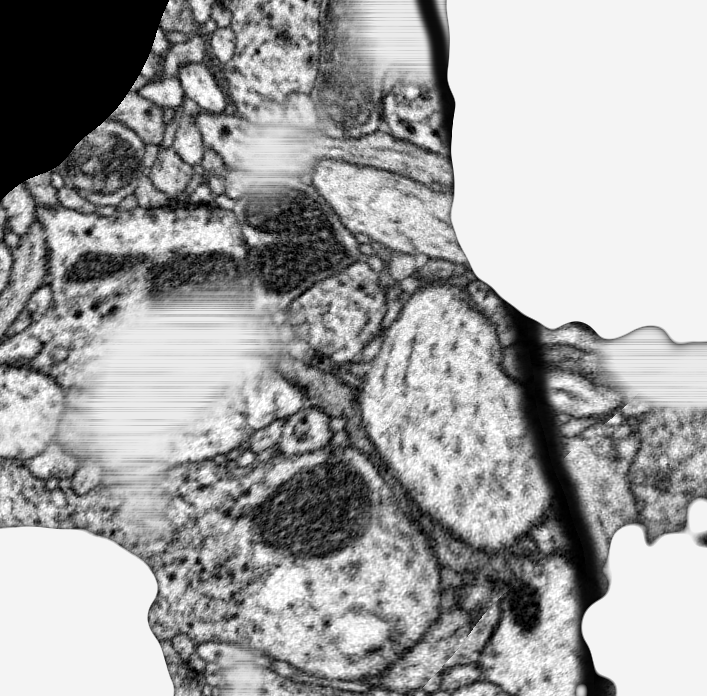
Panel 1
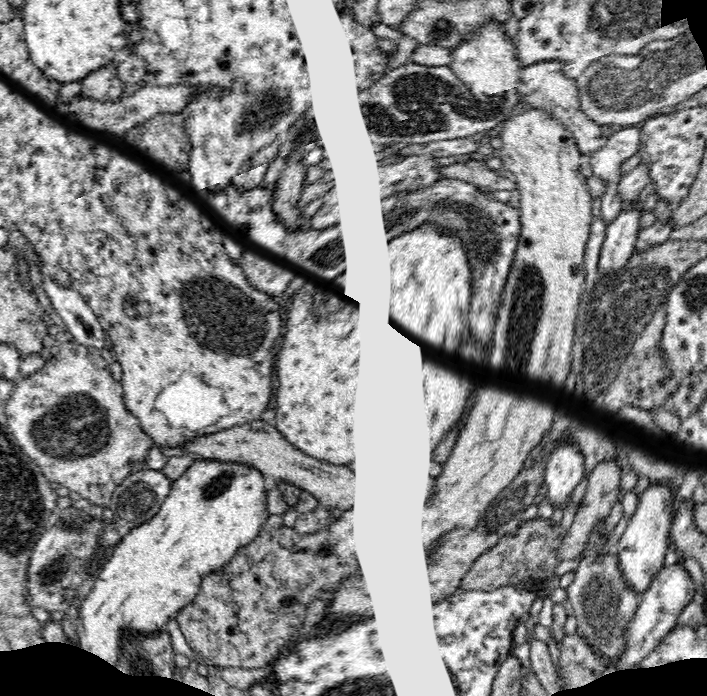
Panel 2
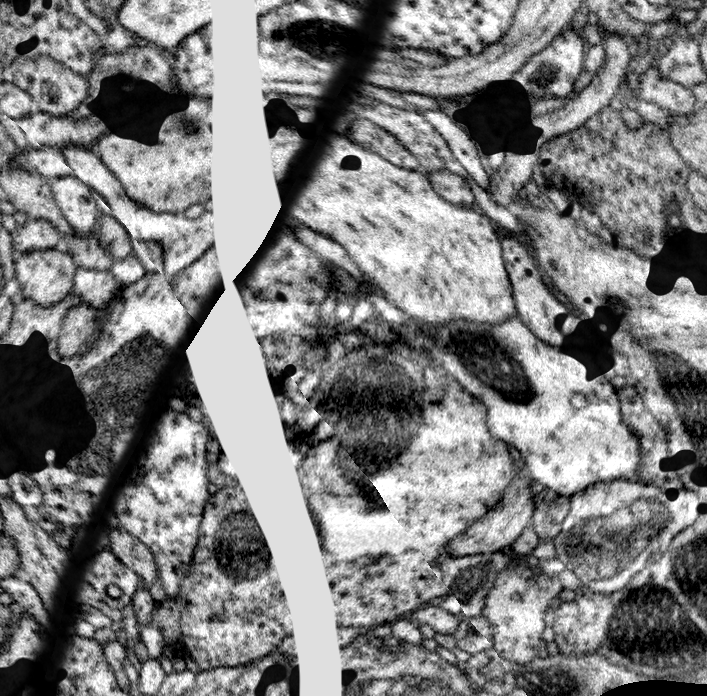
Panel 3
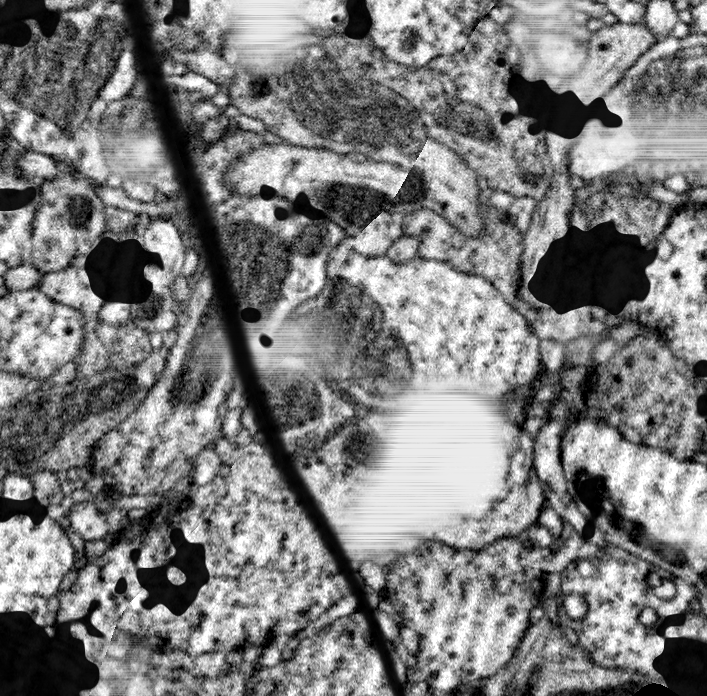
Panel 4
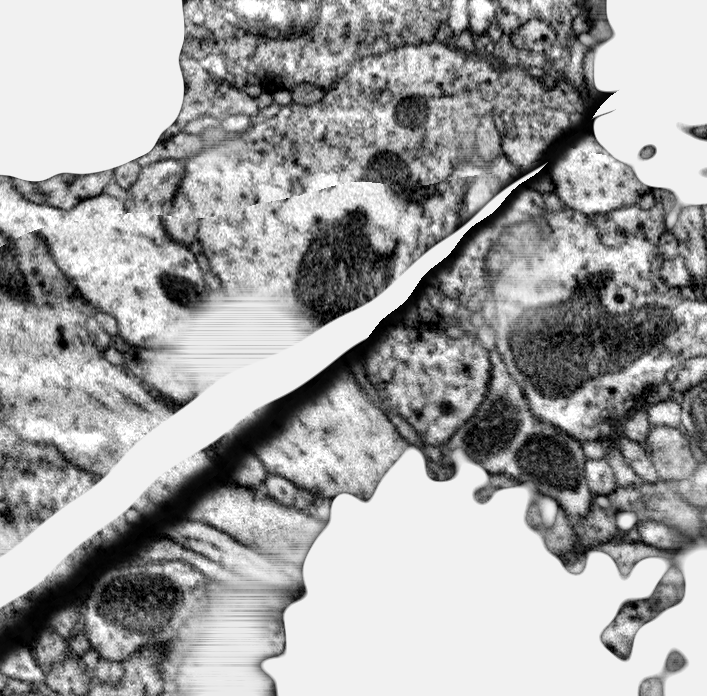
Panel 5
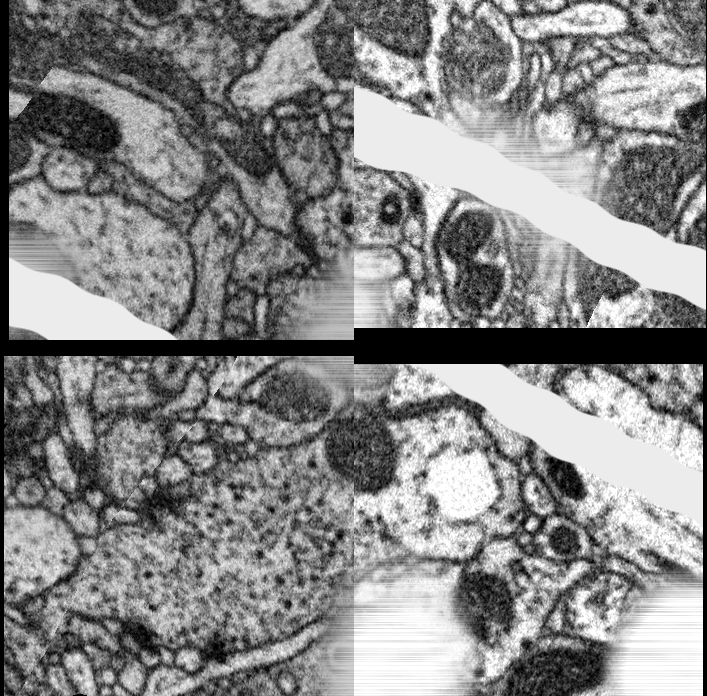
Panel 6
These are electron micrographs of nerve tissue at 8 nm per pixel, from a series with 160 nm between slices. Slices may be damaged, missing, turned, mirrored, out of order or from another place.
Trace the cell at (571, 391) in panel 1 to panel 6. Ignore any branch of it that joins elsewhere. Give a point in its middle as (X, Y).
(353, 37)

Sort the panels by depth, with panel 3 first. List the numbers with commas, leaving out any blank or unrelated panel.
3, 5, 1, 2, 6, 4

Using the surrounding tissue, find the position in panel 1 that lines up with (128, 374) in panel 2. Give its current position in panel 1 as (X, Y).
(282, 650)

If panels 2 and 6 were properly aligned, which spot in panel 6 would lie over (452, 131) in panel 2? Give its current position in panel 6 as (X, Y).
(513, 244)

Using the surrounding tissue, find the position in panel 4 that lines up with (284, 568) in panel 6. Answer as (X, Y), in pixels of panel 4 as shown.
(316, 550)

